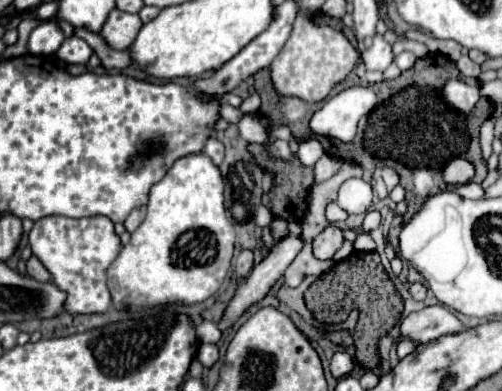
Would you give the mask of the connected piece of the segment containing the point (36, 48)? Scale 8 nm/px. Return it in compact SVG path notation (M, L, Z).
M49 19L33 29L27 47L29 47L31 55L53 55L61 47L63 39L65 39L65 35L63 35L61 27L57 25L57 21Z

